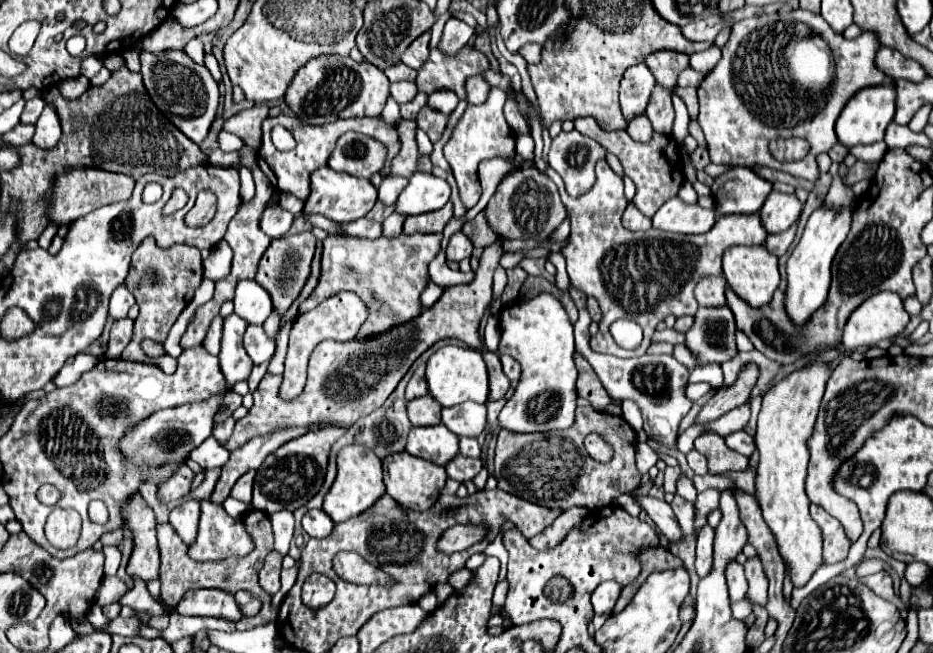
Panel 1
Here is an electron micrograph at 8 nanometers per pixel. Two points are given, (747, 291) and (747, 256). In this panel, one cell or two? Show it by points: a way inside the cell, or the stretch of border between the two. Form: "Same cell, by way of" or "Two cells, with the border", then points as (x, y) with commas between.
Same cell, by way of (744, 273)

